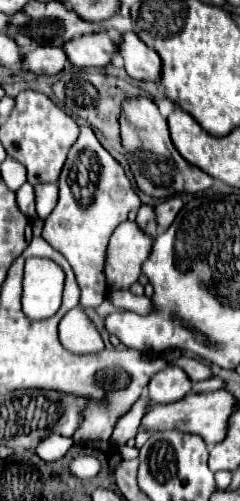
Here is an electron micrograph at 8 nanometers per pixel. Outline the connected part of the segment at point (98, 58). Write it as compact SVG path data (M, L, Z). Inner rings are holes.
M105 32L83 34L81 38L69 40L63 46L67 60L77 68L101 68L111 62L113 52L117 50L117 40Z

